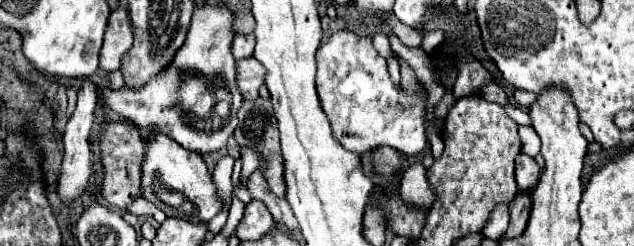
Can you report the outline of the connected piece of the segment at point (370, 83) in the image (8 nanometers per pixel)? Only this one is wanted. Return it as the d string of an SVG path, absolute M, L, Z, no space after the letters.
M343 29L343 31L333 33L331 39L319 47L317 51L317 93L321 99L323 111L331 121L335 139L339 139L339 143L353 153L363 155L375 147L389 145L407 155L417 155L427 145L427 137L425 137L425 115L427 115L427 101L429 101L427 87L419 81L419 91L407 93L401 89L401 85L393 83L387 71L385 59L377 53L371 39L365 35Z

